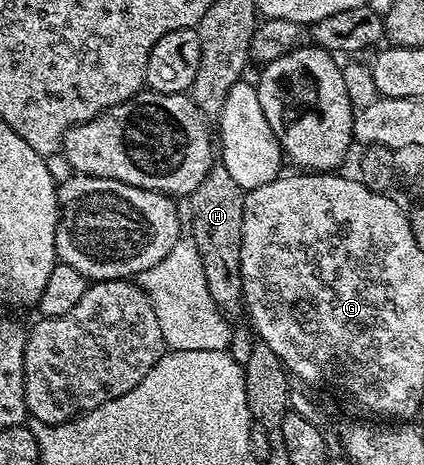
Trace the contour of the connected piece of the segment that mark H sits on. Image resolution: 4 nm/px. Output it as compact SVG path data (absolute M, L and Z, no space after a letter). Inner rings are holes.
M214 165L202 177L202 185L194 189L187 200L190 213L190 238L198 245L202 257L203 273L207 288L216 305L225 314L243 310L241 285L241 239L244 220L244 196L246 192L226 173L222 165Z

